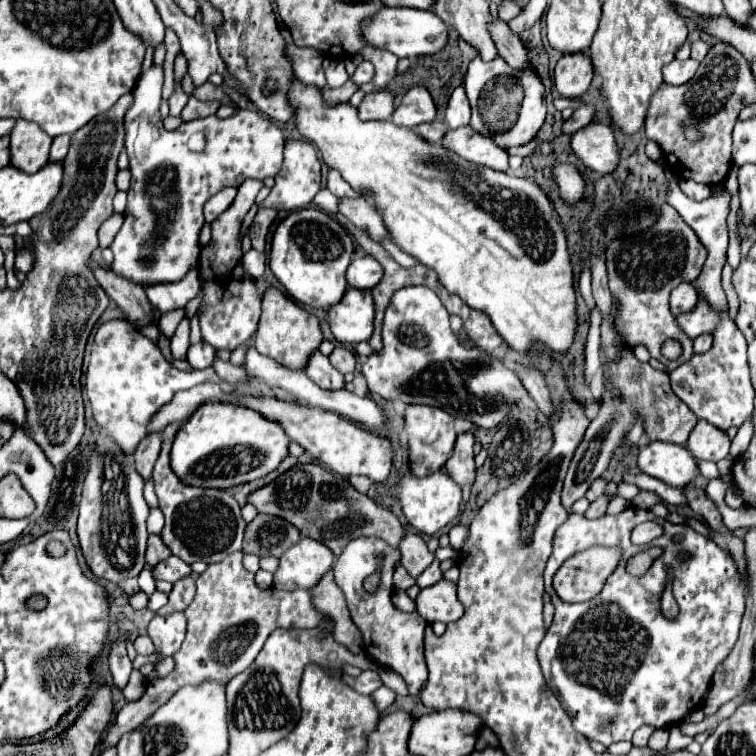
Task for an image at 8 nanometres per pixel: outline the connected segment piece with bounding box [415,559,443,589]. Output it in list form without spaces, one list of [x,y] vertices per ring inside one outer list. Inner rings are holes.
[[[435,559],[435,561],[425,569],[425,573],[419,575],[415,581],[417,581],[417,585],[423,589],[423,587],[429,587],[429,585],[437,583],[441,577],[443,577],[443,573],[441,573],[441,569],[439,569],[439,561]]]

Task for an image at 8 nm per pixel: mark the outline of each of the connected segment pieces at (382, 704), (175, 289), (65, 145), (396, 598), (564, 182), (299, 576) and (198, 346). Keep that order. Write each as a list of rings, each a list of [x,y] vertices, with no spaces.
[[[379,687],[377,691],[373,691],[371,693],[371,699],[373,699],[373,703],[375,703],[375,707],[379,709],[379,711],[385,711],[393,701],[395,701],[395,693],[389,689],[389,687]]]
[[[197,269],[189,271],[187,277],[179,283],[171,285],[151,285],[145,289],[151,305],[159,309],[161,313],[181,309],[185,307],[187,301],[191,301],[199,293],[199,279],[197,279]]]
[[[55,137],[53,145],[51,145],[49,161],[63,161],[69,151],[69,141],[71,141],[71,137]]]
[[[395,591],[395,595],[393,595],[393,605],[395,605],[397,609],[401,609],[401,611],[407,611],[407,613],[415,611],[415,603],[407,597],[405,591]]]
[[[557,163],[555,169],[553,169],[553,177],[555,177],[555,183],[559,185],[561,197],[563,197],[565,201],[577,203],[577,201],[583,197],[585,181],[583,181],[581,173],[579,173],[573,165]]]
[[[303,537],[283,557],[273,575],[273,587],[283,591],[311,589],[333,565],[333,553],[319,541]]]
[[[203,341],[195,343],[189,347],[189,353],[187,353],[187,361],[191,363],[193,369],[207,369],[211,367],[215,359],[215,349]]]

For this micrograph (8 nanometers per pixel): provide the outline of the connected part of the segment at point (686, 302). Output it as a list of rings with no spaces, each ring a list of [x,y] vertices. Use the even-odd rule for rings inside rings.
[[[681,283],[671,291],[671,299],[669,299],[669,307],[673,315],[685,313],[689,309],[693,309],[697,303],[697,291],[691,283]]]

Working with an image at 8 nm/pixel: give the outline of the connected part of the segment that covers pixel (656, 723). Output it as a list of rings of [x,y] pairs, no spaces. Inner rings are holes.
[[[633,505],[627,507],[625,511],[621,511],[619,515],[603,515],[603,517],[599,517],[599,519],[593,519],[593,521],[587,519],[587,517],[583,517],[583,515],[571,513],[569,519],[555,531],[553,553],[551,553],[551,557],[549,557],[549,561],[547,561],[547,567],[545,567],[545,591],[551,595],[551,603],[555,605],[555,619],[553,619],[553,625],[557,625],[557,627],[561,629],[561,633],[559,633],[559,639],[543,639],[543,641],[541,641],[541,645],[539,645],[539,661],[541,661],[541,665],[549,665],[549,669],[551,669],[551,663],[553,663],[553,685],[555,685],[555,691],[557,691],[559,699],[561,699],[563,705],[565,705],[565,711],[567,711],[569,717],[573,719],[573,727],[575,727],[581,735],[585,735],[585,737],[589,737],[589,739],[595,739],[595,741],[599,741],[599,743],[603,743],[603,745],[611,745],[611,743],[615,743],[615,741],[631,741],[633,733],[635,733],[639,727],[643,727],[643,725],[651,725],[651,727],[655,727],[655,729],[671,727],[671,725],[675,725],[675,723],[685,721],[685,717],[687,717],[689,713],[693,713],[695,709],[699,709],[701,703],[703,703],[703,699],[705,699],[705,695],[707,695],[707,691],[709,691],[709,685],[711,685],[711,679],[713,679],[713,673],[715,673],[717,665],[721,665],[721,661],[727,659],[727,655],[731,653],[731,649],[733,649],[735,643],[737,643],[739,625],[741,625],[743,611],[745,611],[745,581],[743,581],[743,577],[741,577],[741,573],[739,573],[739,569],[737,569],[737,565],[735,565],[735,559],[733,559],[731,555],[727,555],[725,549],[721,549],[713,539],[703,537],[701,533],[693,531],[693,529],[687,527],[687,525],[671,525],[671,523],[667,523],[667,521],[663,521],[663,519],[659,519],[659,517],[655,517],[651,511],[639,509],[639,507],[633,507]],[[643,521],[655,521],[655,523],[663,525],[663,535],[657,537],[657,539],[653,539],[651,543],[647,543],[647,545],[643,545],[643,547],[637,547],[637,545],[631,543],[629,537],[631,537],[633,527],[639,525],[639,523],[643,523]],[[673,535],[683,535],[683,541],[681,541],[681,543],[673,543],[673,541],[671,541]],[[597,545],[619,547],[619,549],[623,551],[621,561],[619,561],[619,567],[617,567],[615,573],[609,577],[609,583],[605,583],[603,591],[601,591],[597,597],[589,599],[587,603],[565,603],[565,601],[561,601],[561,599],[555,595],[553,585],[551,585],[551,579],[553,579],[555,571],[561,567],[561,563],[563,563],[571,553],[577,553]],[[651,547],[663,547],[663,555],[653,561],[653,565],[647,569],[647,573],[643,573],[641,577],[635,577],[635,575],[627,573],[627,561],[629,561],[629,557],[633,557],[633,555],[639,553],[639,551],[647,551],[647,549],[651,549]],[[669,565],[673,567],[673,573],[675,573],[675,579],[673,579],[673,595],[675,595],[675,601],[677,601],[677,605],[679,605],[679,615],[677,615],[675,621],[665,619],[663,613],[661,613],[661,593],[665,591],[665,567],[669,567]]]

